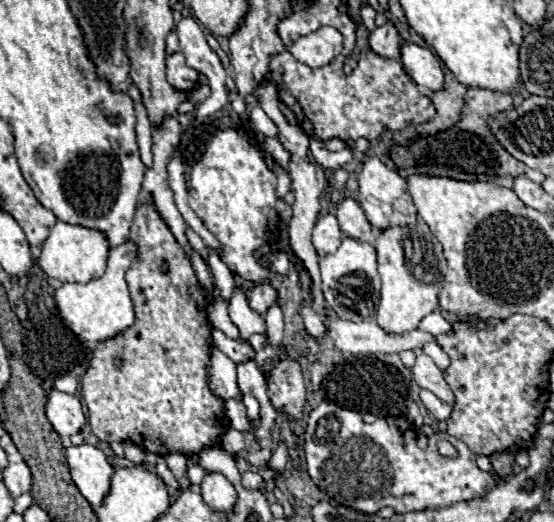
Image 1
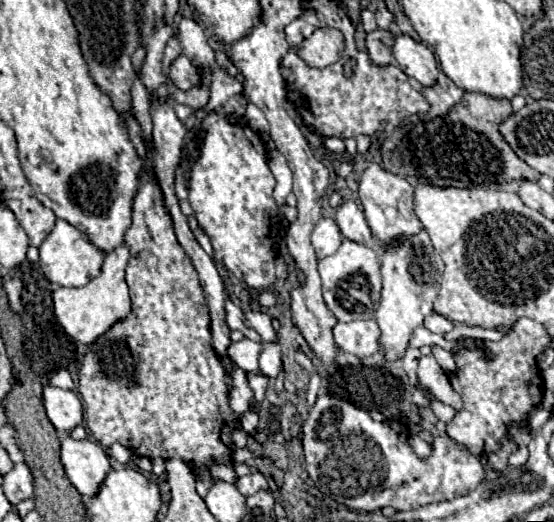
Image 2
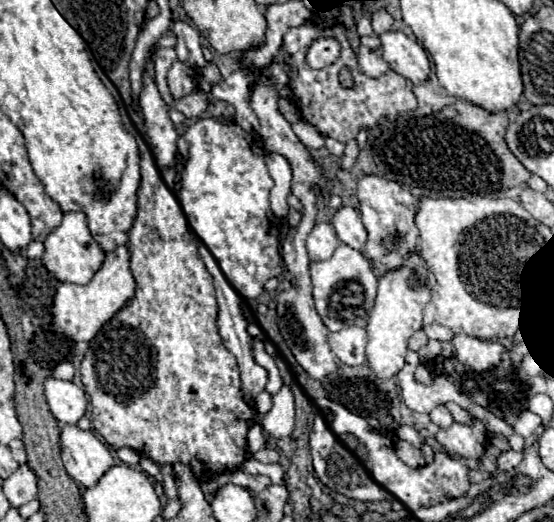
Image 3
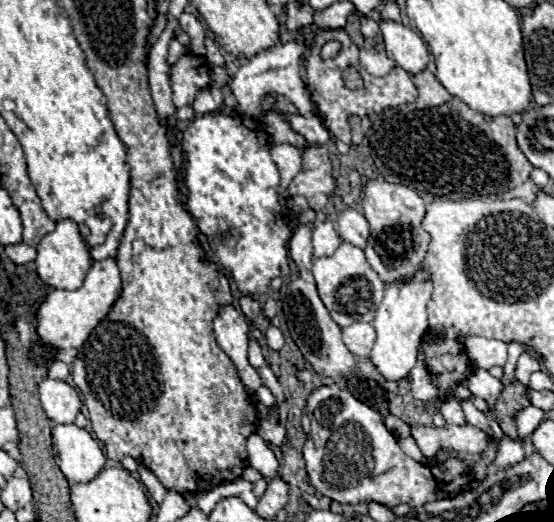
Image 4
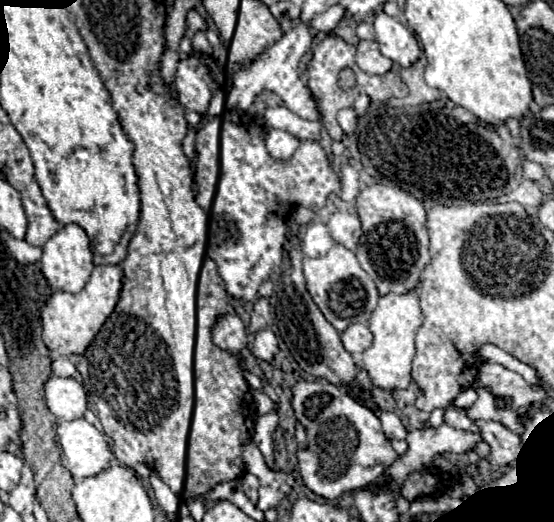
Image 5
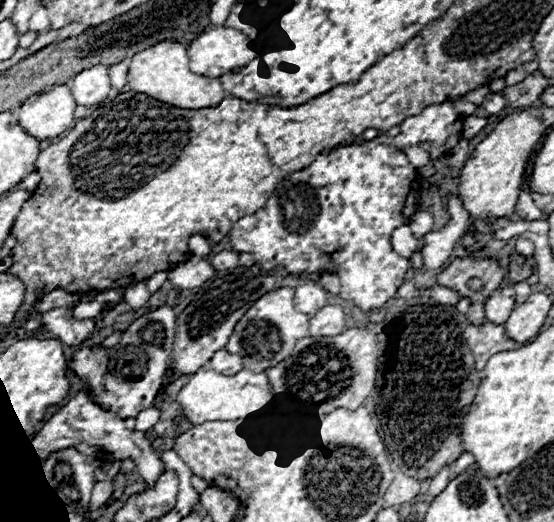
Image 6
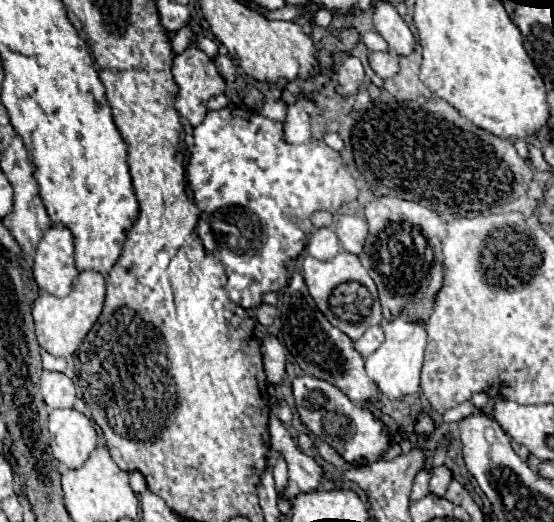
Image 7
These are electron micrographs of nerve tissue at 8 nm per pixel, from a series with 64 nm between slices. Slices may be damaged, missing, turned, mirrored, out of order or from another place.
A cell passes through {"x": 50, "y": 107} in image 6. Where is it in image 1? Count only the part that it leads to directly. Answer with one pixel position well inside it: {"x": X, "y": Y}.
{"x": 90, "y": 471}

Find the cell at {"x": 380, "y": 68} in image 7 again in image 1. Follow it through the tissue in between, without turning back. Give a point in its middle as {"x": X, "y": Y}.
{"x": 385, "y": 41}

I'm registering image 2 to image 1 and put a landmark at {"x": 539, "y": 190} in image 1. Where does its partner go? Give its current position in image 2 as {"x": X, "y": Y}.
{"x": 539, "y": 190}

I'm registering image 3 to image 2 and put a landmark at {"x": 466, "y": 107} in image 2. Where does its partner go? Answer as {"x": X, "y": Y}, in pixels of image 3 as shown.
{"x": 462, "y": 110}

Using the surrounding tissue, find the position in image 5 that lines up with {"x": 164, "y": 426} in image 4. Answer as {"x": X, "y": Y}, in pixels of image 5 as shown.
{"x": 174, "y": 427}

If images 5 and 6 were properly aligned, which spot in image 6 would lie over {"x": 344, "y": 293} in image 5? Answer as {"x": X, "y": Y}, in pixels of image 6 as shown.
{"x": 266, "y": 336}

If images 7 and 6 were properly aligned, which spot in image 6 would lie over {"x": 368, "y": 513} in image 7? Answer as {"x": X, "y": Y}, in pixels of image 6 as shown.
{"x": 59, "y": 408}

